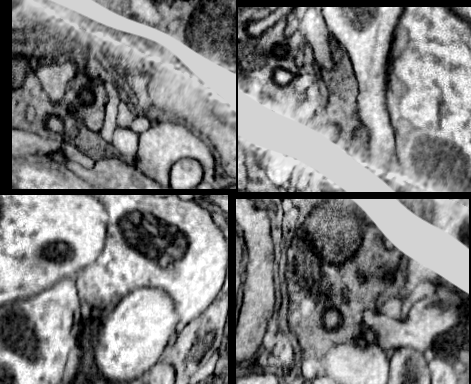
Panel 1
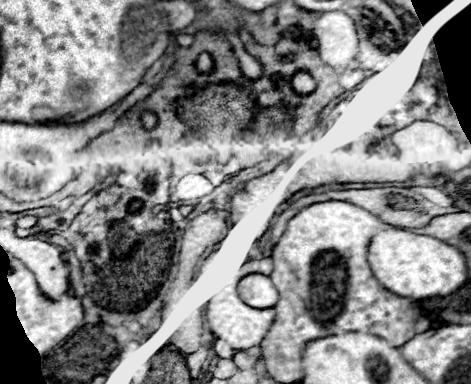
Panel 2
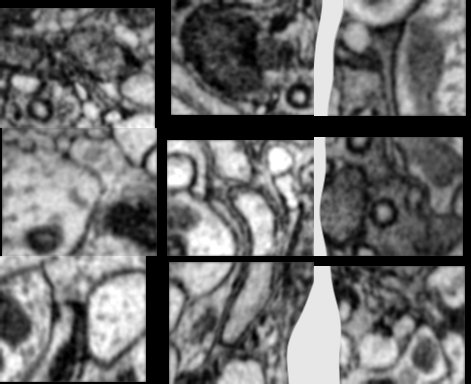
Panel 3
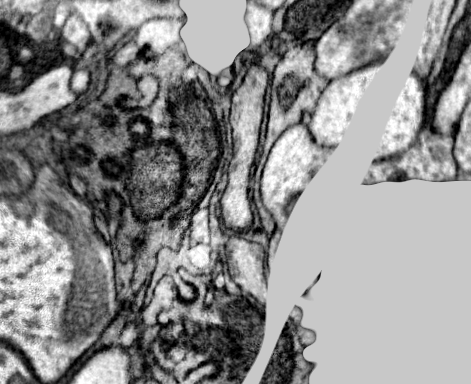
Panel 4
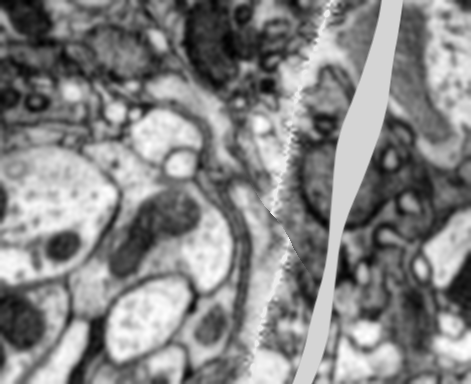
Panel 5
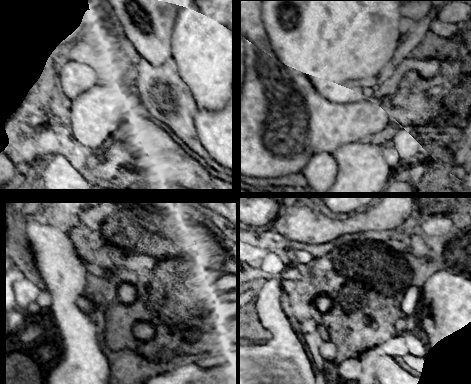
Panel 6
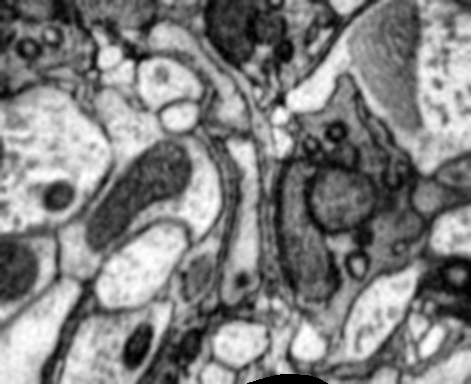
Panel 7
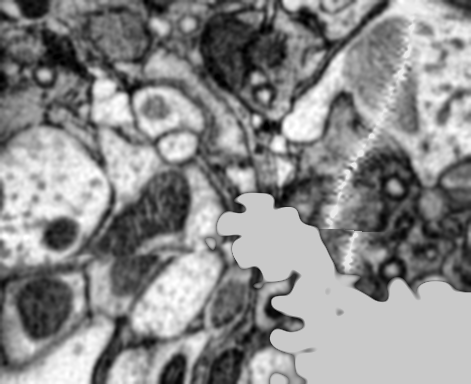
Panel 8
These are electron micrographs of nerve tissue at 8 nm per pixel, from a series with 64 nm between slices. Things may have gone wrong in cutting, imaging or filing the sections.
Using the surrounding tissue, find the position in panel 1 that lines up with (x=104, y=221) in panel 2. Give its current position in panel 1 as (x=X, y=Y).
(x=276, y=45)

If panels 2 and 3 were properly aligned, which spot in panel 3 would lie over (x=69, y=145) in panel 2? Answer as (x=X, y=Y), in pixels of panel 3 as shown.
(x=378, y=39)

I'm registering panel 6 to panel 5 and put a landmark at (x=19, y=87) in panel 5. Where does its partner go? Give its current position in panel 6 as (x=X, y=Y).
(x=449, y=63)

